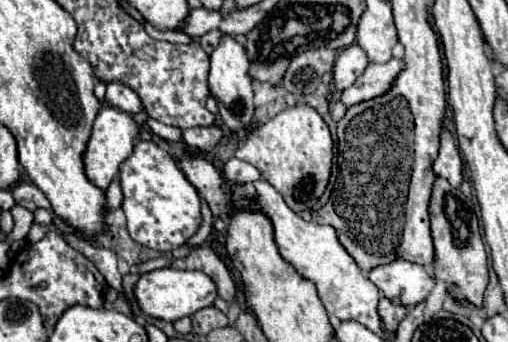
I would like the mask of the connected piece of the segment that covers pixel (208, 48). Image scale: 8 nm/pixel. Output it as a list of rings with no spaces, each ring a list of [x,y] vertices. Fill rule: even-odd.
[[[213,29],[213,31],[205,33],[205,35],[201,37],[201,47],[203,47],[203,51],[205,51],[207,55],[213,53],[213,49],[219,45],[219,41],[221,41],[223,35],[225,35],[225,33],[221,33],[221,29]]]

